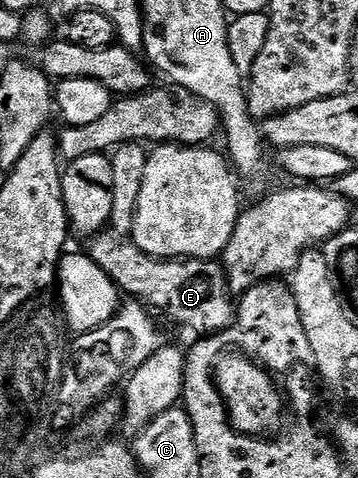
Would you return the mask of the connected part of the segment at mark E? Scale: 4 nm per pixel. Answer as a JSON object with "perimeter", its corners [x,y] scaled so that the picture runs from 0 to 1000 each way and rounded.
{"perimeter":[[[318,487],[263,494],[249,515],[254,544],[321,590],[346,619],[436,653],[458,651],[483,674],[556,692],[545,697],[595,701],[654,678],[662,634],[634,592],[634,569],[609,548],[573,542],[433,542],[346,494]]]}

